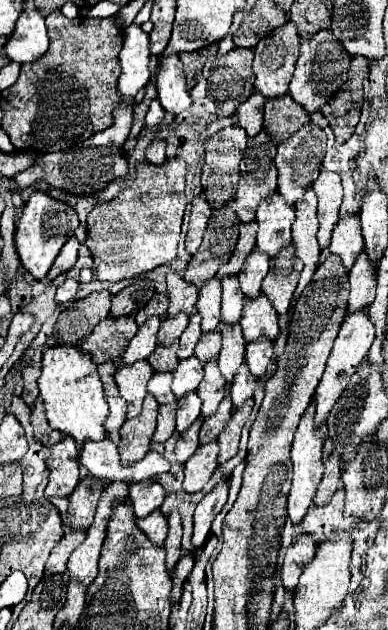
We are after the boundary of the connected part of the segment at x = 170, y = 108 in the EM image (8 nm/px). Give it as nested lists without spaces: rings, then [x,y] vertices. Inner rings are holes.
[[[158,56],[158,70],[156,70],[156,88],[158,88],[158,102],[170,114],[184,112],[192,100],[186,90],[186,78],[182,70],[182,62],[178,56]]]

